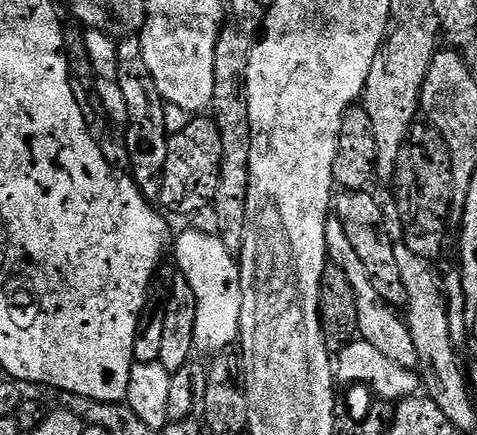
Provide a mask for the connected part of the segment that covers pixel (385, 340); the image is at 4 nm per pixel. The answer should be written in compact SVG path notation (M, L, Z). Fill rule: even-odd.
M329 216L326 220L326 252L329 263L342 272L346 272L346 277L350 279L350 288L354 288L354 296L358 300L358 320L360 321L359 337L365 342L374 344L386 360L394 360L394 364L404 366L407 370L416 370L419 367L418 348L414 346L414 336L410 336L410 328L403 317L400 318L395 309L378 296L378 291L374 289L374 280L370 280L370 272L366 272L366 267L362 265L362 259L358 257L358 252L354 252L350 240L346 237L346 228L342 228L340 219Z

